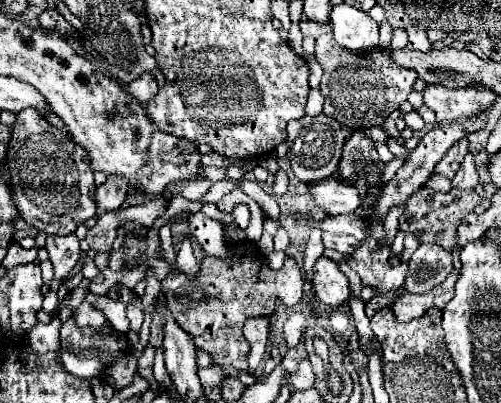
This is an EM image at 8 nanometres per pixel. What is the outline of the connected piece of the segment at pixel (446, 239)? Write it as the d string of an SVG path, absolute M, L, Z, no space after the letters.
M420 188L416 194L410 196L410 200L406 202L406 210L400 216L400 230L404 232L424 232L422 234L422 242L432 242L438 244L444 250L450 250L450 254L458 252L460 246L456 242L456 230L460 226L460 222L464 220L464 216L468 216L476 206L480 204L480 196L474 190L458 190L454 188L448 194L440 194L434 192L432 188Z

